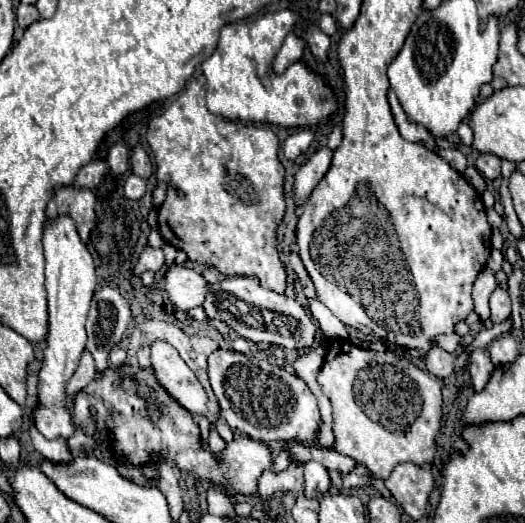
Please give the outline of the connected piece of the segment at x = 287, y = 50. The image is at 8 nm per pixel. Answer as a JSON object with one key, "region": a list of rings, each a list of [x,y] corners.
{"region":[[[288,33],[286,39],[284,39],[284,43],[282,43],[282,47],[280,47],[280,51],[278,51],[276,57],[274,57],[272,71],[274,71],[276,75],[284,73],[292,63],[296,63],[296,61],[302,57],[304,45],[306,45],[306,43],[304,43],[302,39],[298,39],[294,33]]]}

